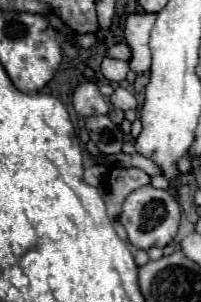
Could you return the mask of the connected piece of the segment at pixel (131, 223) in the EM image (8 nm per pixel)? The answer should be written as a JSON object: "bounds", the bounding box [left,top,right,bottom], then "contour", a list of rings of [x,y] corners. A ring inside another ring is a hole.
{"bounds":[121,185,181,249],"contour":[[[151,185],[135,189],[131,195],[127,195],[121,211],[121,223],[127,231],[127,237],[133,247],[137,249],[151,249],[151,247],[165,247],[177,233],[181,209],[177,199],[169,191],[155,189]]]}

